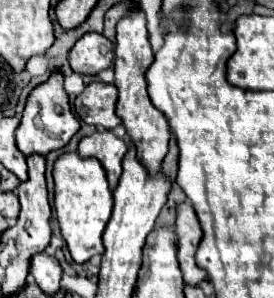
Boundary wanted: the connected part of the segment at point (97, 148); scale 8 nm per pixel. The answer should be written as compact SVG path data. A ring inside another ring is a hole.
M96 131L94 135L88 135L80 141L78 145L78 153L82 157L96 157L108 177L110 189L114 189L118 185L120 173L122 173L122 157L126 155L128 145L118 139L112 131Z

